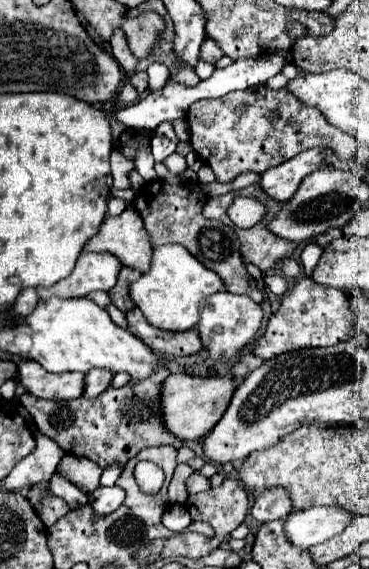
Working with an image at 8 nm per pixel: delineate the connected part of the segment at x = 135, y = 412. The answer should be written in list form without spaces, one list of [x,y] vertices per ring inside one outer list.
[[[158,369],[152,377],[142,381],[130,381],[118,389],[106,389],[96,399],[70,399],[70,401],[48,401],[36,399],[30,393],[20,397],[20,403],[32,415],[36,427],[50,439],[54,439],[66,453],[82,455],[98,463],[102,469],[114,461],[126,463],[144,447],[174,445],[176,449],[184,443],[162,427],[160,415],[160,387],[170,371]]]

